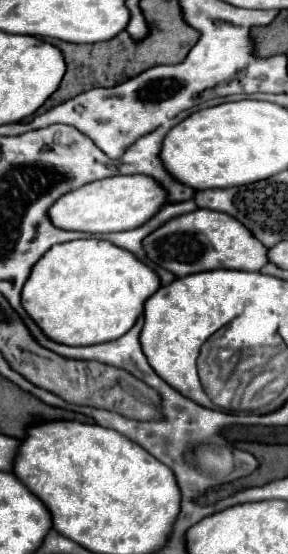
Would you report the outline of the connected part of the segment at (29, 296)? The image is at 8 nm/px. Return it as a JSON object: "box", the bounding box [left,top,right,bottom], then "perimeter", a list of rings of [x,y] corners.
{"box":[21,240,159,346],"perimeter":[[[73,240],[65,244],[57,244],[51,250],[45,252],[45,258],[39,258],[37,266],[33,266],[23,292],[21,292],[21,304],[29,316],[33,316],[33,322],[43,330],[47,338],[53,338],[55,342],[67,344],[67,346],[89,346],[89,344],[103,344],[117,340],[121,334],[125,334],[135,320],[143,312],[145,300],[155,294],[159,288],[159,278],[151,268],[141,264],[133,254],[127,250],[119,250],[107,240]]]}

